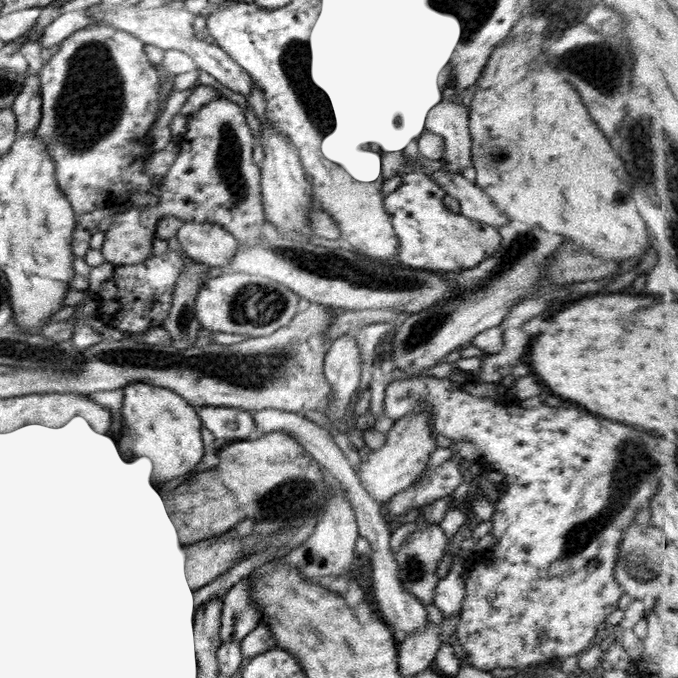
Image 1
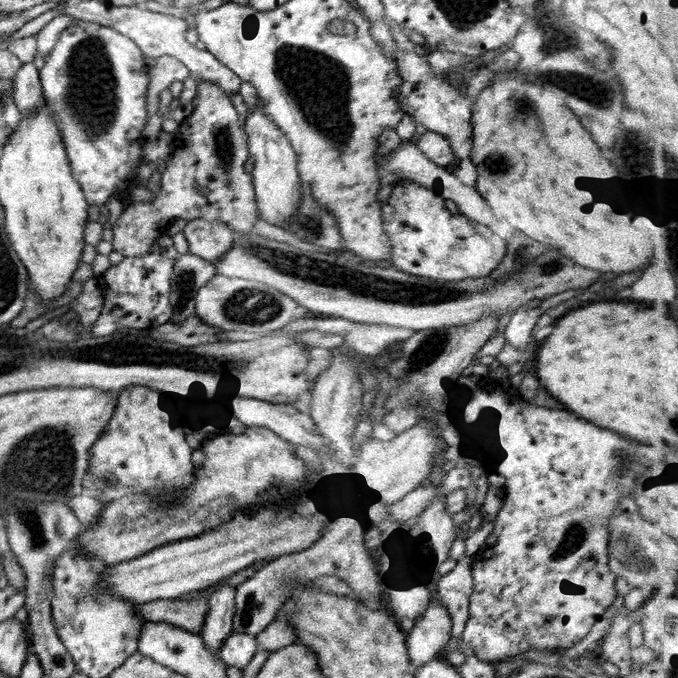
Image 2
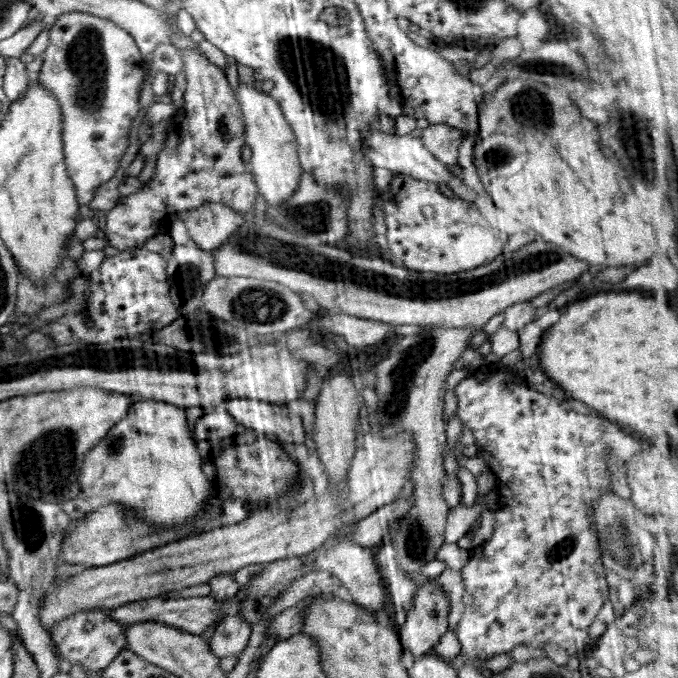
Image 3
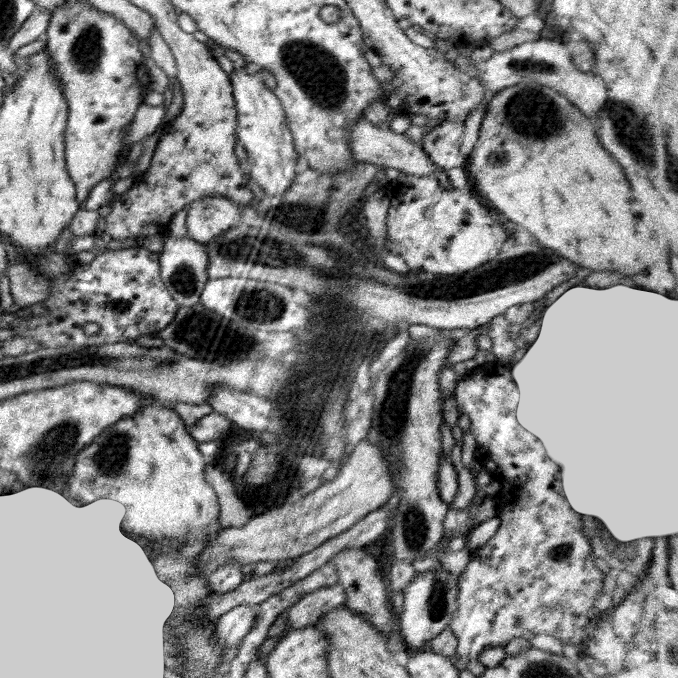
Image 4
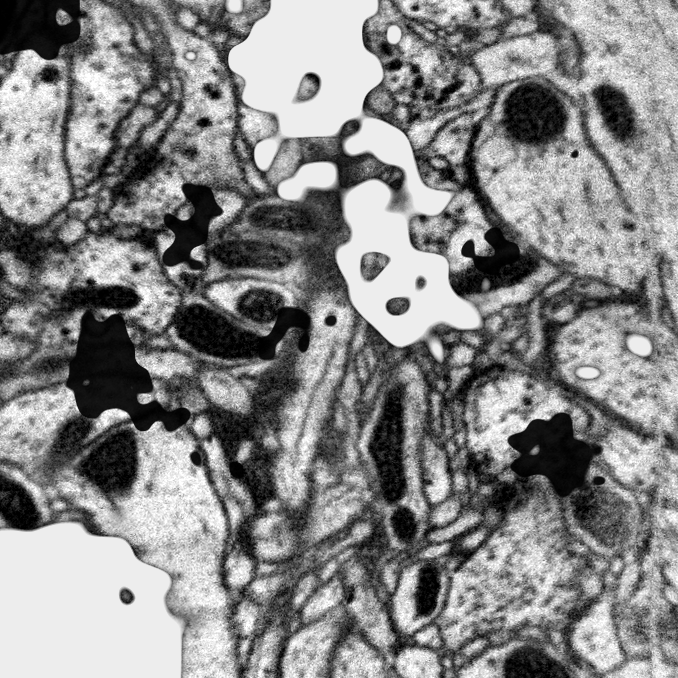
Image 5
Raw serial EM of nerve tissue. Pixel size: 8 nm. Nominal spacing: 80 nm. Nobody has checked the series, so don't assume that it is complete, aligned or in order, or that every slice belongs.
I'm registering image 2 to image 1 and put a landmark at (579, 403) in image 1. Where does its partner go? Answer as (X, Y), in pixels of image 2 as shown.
(572, 409)

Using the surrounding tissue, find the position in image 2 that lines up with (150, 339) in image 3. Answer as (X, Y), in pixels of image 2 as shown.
(147, 335)

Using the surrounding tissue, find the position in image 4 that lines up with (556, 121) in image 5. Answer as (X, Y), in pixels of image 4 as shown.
(560, 127)

